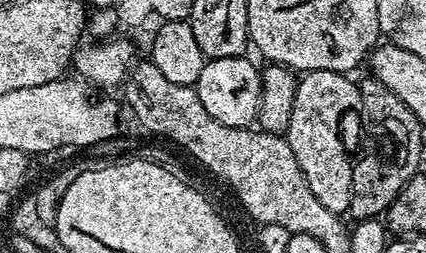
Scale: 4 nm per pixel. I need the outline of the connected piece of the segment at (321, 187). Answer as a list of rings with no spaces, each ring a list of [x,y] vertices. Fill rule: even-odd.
[[[311,71],[310,73],[304,74],[298,80],[297,90],[295,91],[295,107],[291,107],[291,123],[287,123],[285,132],[283,134],[286,141],[289,142],[291,151],[295,151],[295,159],[299,163],[299,171],[303,171],[303,179],[307,179],[307,187],[311,187],[311,195],[315,195],[315,199],[319,199],[319,203],[323,203],[323,207],[327,207],[327,211],[336,213],[338,215],[348,214],[349,204],[351,203],[351,171],[353,170],[353,161],[349,153],[345,150],[345,141],[341,138],[341,120],[345,117],[345,112],[348,109],[356,110],[361,103],[361,90],[358,82],[352,81],[352,76],[336,73],[335,71]]]

